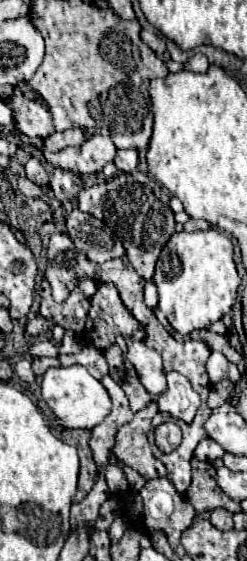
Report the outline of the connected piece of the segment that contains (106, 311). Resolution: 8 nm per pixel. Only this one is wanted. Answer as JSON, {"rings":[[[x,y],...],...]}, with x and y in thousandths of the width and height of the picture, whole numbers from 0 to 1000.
{"rings":[[[453,503],[397,510],[397,520],[372,528],[372,556],[389,560],[389,588],[356,588],[348,602],[389,620],[421,624],[429,617],[462,613],[478,595],[502,602],[543,599],[559,606],[591,606],[583,581],[494,542],[494,531]]]}

